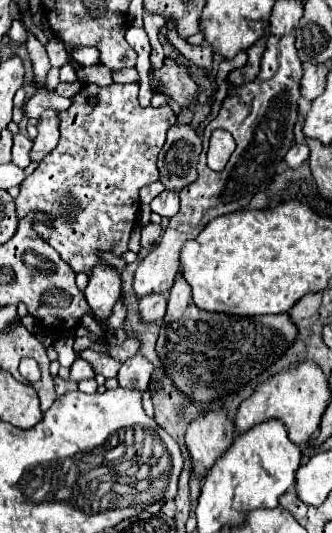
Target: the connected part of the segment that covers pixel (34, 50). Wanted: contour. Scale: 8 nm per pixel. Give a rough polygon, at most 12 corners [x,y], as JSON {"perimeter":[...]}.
{"perimeter":[[28,30],[26,50],[38,88],[46,88],[50,62],[46,48]]}

